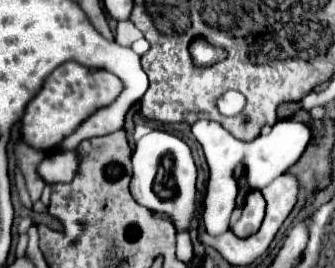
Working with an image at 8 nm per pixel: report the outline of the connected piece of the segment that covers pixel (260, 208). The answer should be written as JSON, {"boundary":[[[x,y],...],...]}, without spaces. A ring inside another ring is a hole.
{"boundary":[[[252,190],[248,196],[246,196],[246,202],[244,202],[244,210],[242,210],[242,216],[240,220],[232,226],[232,232],[238,236],[238,238],[248,238],[250,234],[258,232],[262,220],[264,220],[264,210],[266,210],[266,202],[262,198],[262,194],[258,190]]]}

